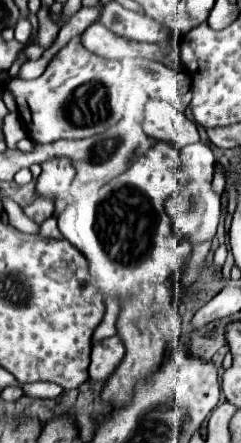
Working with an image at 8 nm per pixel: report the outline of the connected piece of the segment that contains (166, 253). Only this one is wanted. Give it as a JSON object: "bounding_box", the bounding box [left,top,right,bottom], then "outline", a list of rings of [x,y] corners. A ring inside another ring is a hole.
{"bounding_box":[58,140,192,294],"outline":[[[158,140],[124,174],[104,184],[92,196],[70,204],[58,216],[62,236],[86,256],[98,290],[130,290],[132,294],[134,286],[168,282],[184,268],[192,244],[176,234],[164,208],[166,200],[182,184],[176,176],[178,170],[180,156],[176,146]]]}

